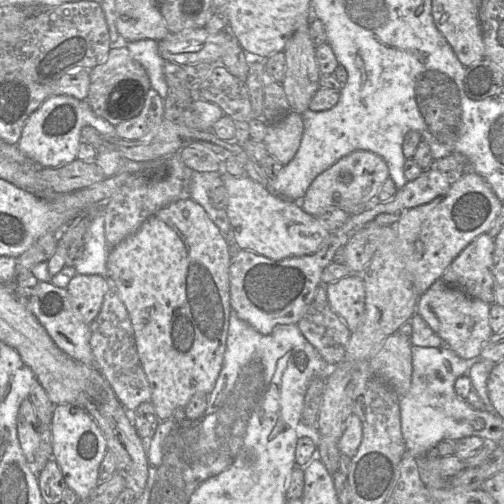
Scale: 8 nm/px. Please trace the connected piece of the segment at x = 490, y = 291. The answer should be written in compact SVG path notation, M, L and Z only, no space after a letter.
M488 233L478 236L451 262L441 279L470 298L494 304L493 251L494 239Z

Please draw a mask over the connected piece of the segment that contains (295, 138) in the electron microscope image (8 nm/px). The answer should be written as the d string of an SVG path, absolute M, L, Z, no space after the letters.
M289 111L281 120L269 124L263 140L269 155L283 166L297 153L304 130L302 116Z

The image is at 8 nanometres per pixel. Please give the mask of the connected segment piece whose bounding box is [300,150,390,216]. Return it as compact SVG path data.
M357 150L342 157L319 174L307 189L300 206L312 216L317 216L328 208L339 208L336 200L340 199L370 206L375 202L380 187L388 177L388 165L381 156L367 150Z

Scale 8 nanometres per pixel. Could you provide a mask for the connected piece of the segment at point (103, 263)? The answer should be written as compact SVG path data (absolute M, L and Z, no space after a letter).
M97 212L88 225L83 254L74 266L76 273L108 276L108 252L109 247L104 232L104 214Z

